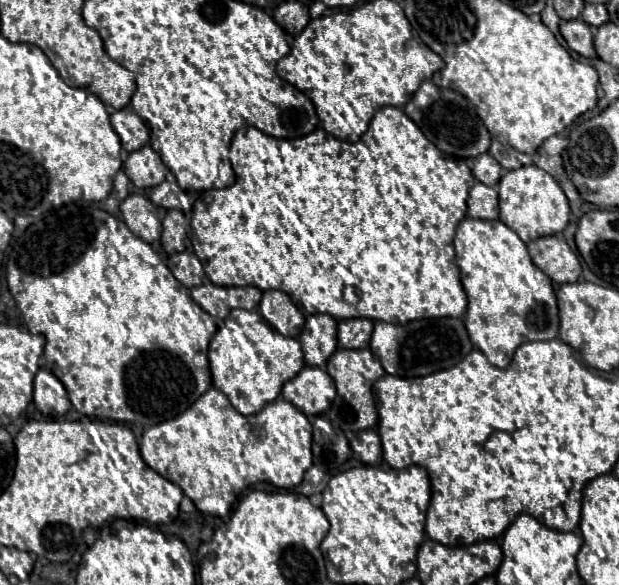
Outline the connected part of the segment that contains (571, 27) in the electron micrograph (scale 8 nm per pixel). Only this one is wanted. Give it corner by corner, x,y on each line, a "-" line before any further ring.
577,18
577,20
563,20
559,28
561,28
561,36
565,38
565,42
571,50
575,50
577,54
581,54
585,58
591,58
595,54
593,34
591,34
589,24
585,24
583,20

